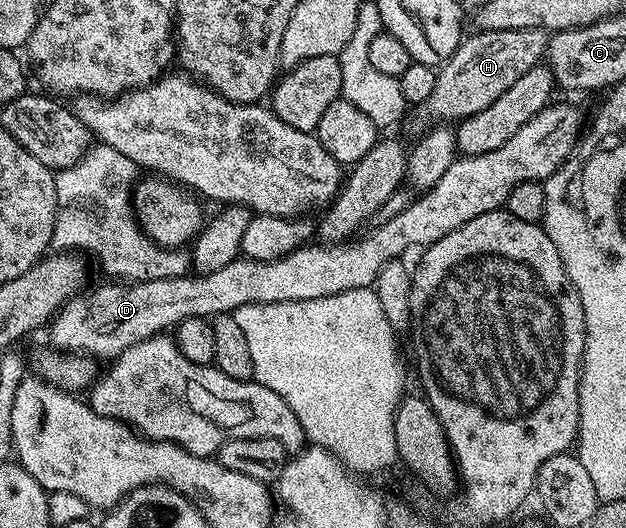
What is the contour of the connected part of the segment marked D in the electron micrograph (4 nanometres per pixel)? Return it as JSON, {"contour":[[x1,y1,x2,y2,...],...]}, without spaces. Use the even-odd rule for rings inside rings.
{"contour":[[551,103,540,114,536,114,536,118,526,122,516,134,512,134,512,138,508,138,508,142,504,142,500,150,488,150,488,154,475,156,459,155,452,162,452,166,444,170,444,175,440,177,440,182,436,182,436,186,432,186,417,198,411,199,407,209,401,211,396,218,389,219,379,228,369,229,363,240,351,238,340,244,307,242,301,248,292,250,284,258,276,258,268,262,237,258,222,269,206,275,187,274,173,276,167,280,106,282,110,284,102,284,94,289,91,287,73,296,54,315,54,319,48,325,50,340,54,343,51,345,63,353,81,354,84,357,97,358,99,361,106,359,109,361,124,350,128,350,128,346,136,346,136,342,144,342,148,338,165,333,193,316,213,318,232,314,238,307,245,304,304,302,316,298,328,298,357,288,369,289,376,282,380,270,384,270,386,263,405,257,407,255,405,252,409,248,425,249,435,244,440,238,444,238,444,234,452,234,452,230,464,226,464,222,472,222,472,218,480,218,480,214,499,211,505,205,508,194,512,194,512,190,516,190,520,182,533,180,545,182,552,174,556,174,574,155,587,120,588,116,585,116,574,104]]}

